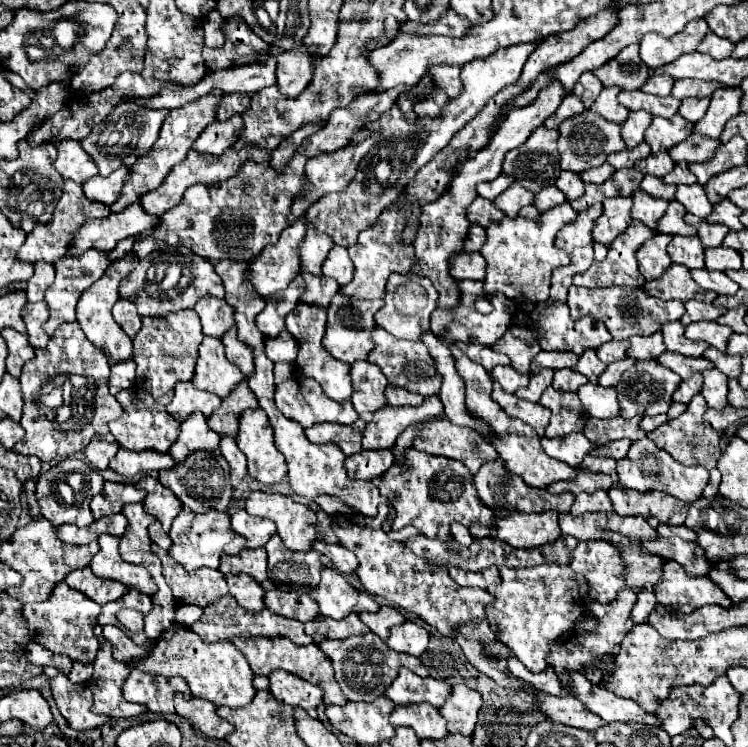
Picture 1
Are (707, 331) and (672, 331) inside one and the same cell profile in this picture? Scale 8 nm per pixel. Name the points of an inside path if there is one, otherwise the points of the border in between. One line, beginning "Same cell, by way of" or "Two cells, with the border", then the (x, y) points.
Two cells, with the border (685, 326), (685, 335), (689, 339), (704, 341), (705, 343), (708, 343), (710, 346)

